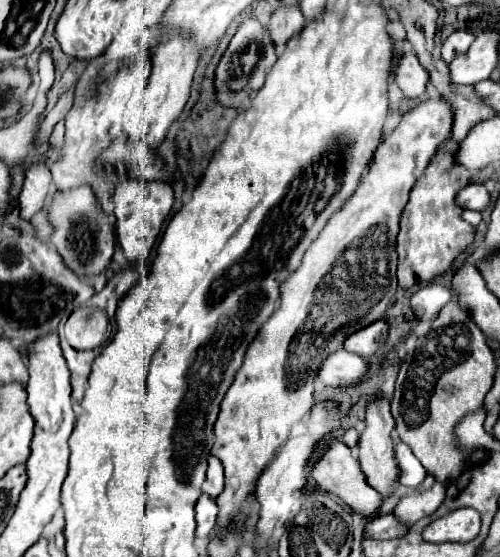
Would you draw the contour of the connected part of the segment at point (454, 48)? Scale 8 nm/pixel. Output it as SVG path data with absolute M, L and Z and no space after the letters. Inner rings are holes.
M462 30L452 32L446 38L446 42L442 44L442 56L444 56L444 60L450 62L454 56L466 52L472 42L474 42L474 34L468 34L468 32L462 32Z

